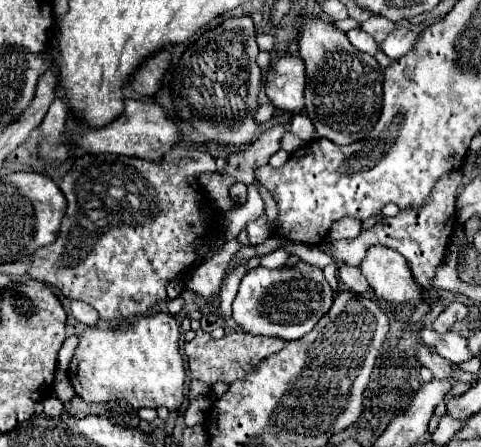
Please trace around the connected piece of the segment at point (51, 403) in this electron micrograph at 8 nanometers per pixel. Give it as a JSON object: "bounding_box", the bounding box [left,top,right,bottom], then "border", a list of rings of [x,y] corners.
{"bounding_box":[43,398,63,418],"border":[[[47,398],[43,402],[43,406],[45,406],[45,414],[51,418],[61,416],[61,412],[63,412],[63,402],[59,402],[59,398]]]}

